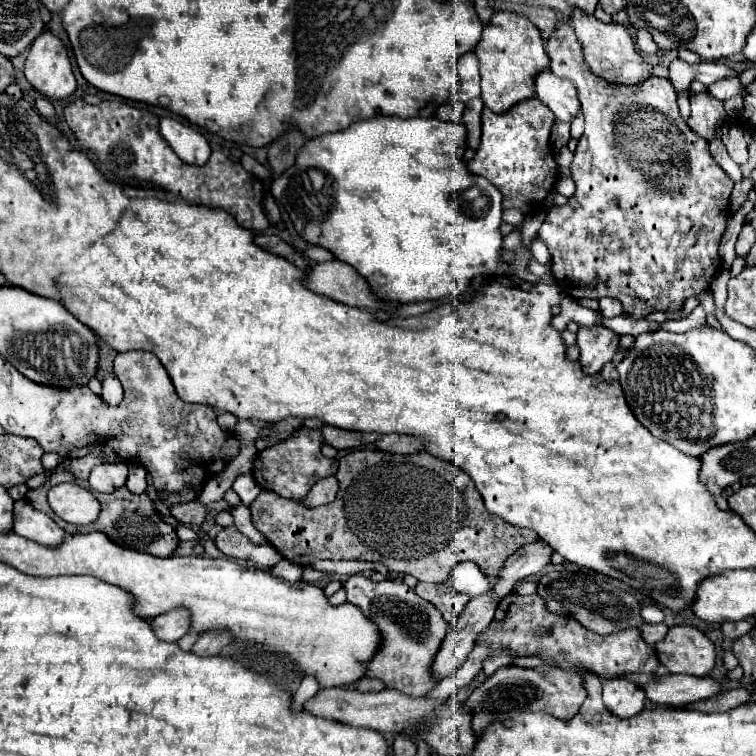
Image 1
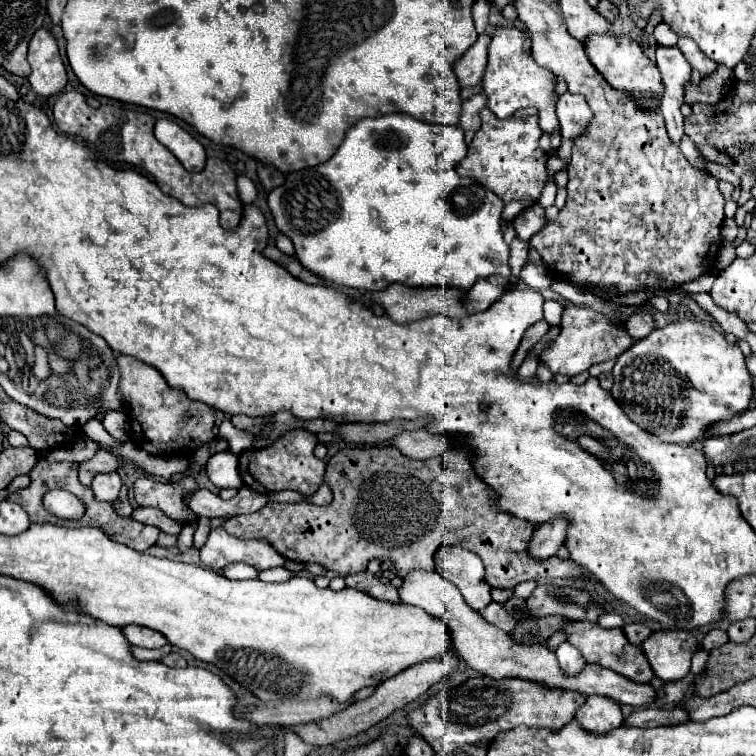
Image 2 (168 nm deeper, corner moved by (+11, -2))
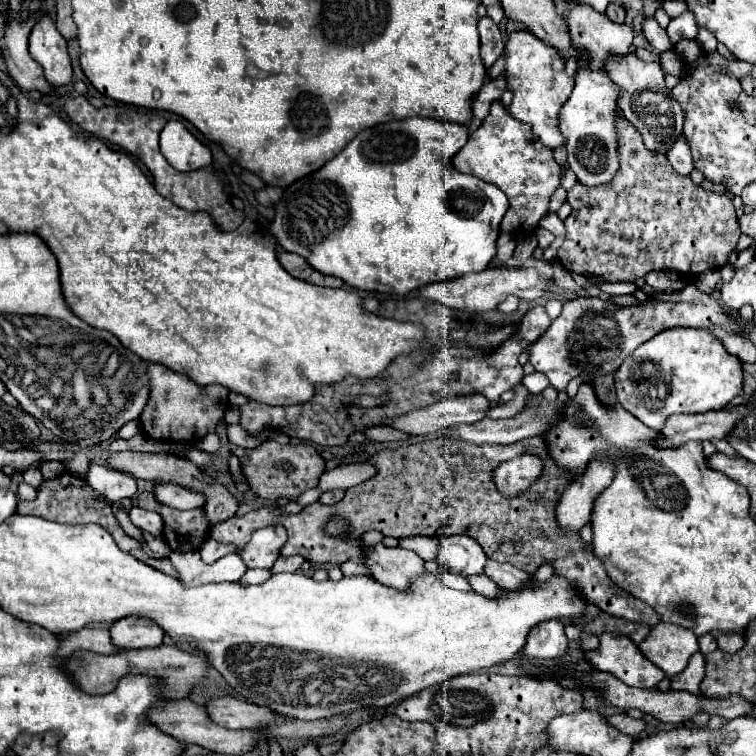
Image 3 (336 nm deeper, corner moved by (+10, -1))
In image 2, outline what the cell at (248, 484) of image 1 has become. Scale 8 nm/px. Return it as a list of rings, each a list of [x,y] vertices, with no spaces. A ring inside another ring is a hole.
[[[229,450],[213,454],[207,460],[207,476],[217,488],[241,488],[243,480],[237,470],[237,456]]]

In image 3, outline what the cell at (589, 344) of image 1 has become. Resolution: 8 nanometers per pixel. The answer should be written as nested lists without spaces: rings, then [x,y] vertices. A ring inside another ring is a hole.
[[[686,285],[674,293],[660,293],[644,301],[636,307],[616,307],[610,301],[602,301],[598,297],[578,297],[564,303],[564,309],[556,321],[548,327],[548,331],[532,343],[530,347],[530,363],[536,371],[544,373],[550,379],[550,385],[558,391],[564,391],[568,381],[578,375],[608,375],[614,373],[626,355],[630,355],[636,347],[652,339],[654,335],[674,329],[674,327],[702,327],[720,325],[726,333],[740,333],[742,327],[736,325],[722,307],[706,293],[702,293],[696,285]]]

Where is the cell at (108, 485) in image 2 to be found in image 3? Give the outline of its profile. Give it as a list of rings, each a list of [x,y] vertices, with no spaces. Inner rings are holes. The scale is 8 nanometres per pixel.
[[[92,463],[88,473],[84,475],[84,479],[94,491],[104,495],[112,503],[118,499],[124,499],[124,497],[132,497],[136,493],[136,481],[132,475],[114,471],[104,465]]]

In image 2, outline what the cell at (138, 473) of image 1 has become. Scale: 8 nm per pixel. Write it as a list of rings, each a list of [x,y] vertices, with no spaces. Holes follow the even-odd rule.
[[[127,486],[121,488],[121,494],[119,494],[119,500],[113,502],[113,508],[119,516],[131,516],[131,504],[129,504],[129,498],[127,498]]]

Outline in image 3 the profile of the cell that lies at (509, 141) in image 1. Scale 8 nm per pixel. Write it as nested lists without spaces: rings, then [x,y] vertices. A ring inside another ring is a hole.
[[[494,101],[488,117],[470,135],[468,143],[452,159],[460,173],[470,173],[486,183],[500,187],[508,201],[510,211],[502,221],[502,231],[532,231],[542,215],[548,213],[548,201],[554,189],[560,185],[560,165],[552,157],[552,149],[540,143],[530,131],[530,125],[518,123],[500,101]],[[524,209],[524,217],[518,211]]]

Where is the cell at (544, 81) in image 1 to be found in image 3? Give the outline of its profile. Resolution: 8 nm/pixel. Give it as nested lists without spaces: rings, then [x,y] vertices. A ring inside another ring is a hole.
[[[600,67],[580,69],[576,71],[576,85],[570,93],[570,99],[562,105],[558,127],[562,131],[562,137],[566,139],[564,147],[568,151],[568,165],[576,173],[578,181],[586,187],[596,187],[600,183],[606,183],[614,177],[618,171],[618,155],[616,155],[616,129],[614,129],[614,117],[618,113],[616,99],[620,89],[610,83],[608,75],[602,73]]]

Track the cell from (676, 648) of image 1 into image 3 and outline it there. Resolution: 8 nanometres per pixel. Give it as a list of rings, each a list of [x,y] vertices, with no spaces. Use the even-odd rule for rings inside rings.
[[[658,623],[638,647],[666,677],[674,677],[686,669],[690,657],[698,651],[698,637],[690,629]]]

